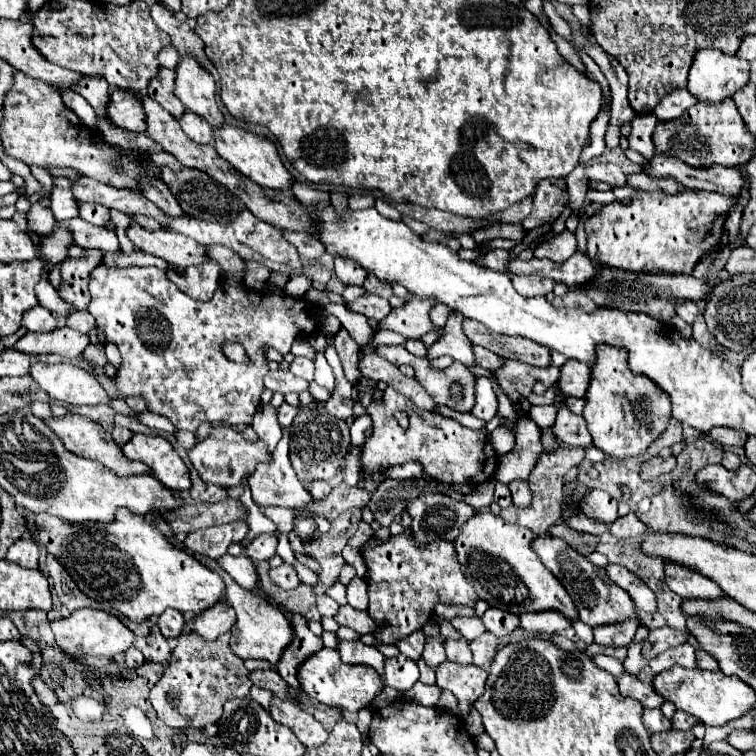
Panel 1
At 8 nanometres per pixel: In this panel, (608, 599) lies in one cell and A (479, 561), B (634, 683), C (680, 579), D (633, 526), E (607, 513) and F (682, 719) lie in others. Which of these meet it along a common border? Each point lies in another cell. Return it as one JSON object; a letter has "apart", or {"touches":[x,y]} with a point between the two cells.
{"A":{"touches":[555,576]},"B":"apart","C":"apart","D":"apart","E":"apart","F":"apart"}

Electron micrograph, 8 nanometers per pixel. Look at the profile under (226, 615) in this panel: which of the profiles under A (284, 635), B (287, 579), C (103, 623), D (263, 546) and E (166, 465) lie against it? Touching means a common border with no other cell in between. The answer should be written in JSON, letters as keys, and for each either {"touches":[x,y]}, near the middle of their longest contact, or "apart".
{"A":{"touches":[233,613]},"B":"apart","C":"apart","D":"apart","E":"apart"}

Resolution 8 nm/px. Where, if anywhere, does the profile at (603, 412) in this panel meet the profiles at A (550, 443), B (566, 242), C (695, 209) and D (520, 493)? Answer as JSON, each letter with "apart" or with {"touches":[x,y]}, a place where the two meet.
{"A":"apart","B":"apart","C":"apart","D":"apart"}

